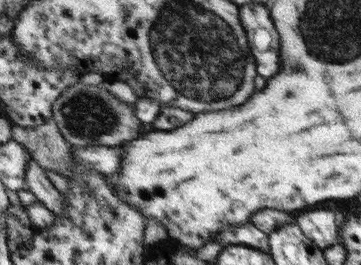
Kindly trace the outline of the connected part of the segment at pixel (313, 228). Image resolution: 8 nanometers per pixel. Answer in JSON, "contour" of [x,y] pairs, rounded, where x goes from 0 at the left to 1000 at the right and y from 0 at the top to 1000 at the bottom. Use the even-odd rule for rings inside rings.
{"contour":[[[867,785],[820,808],[814,842],[864,909],[867,925],[898,940],[936,913],[936,819],[936,792],[873,792]]]}

